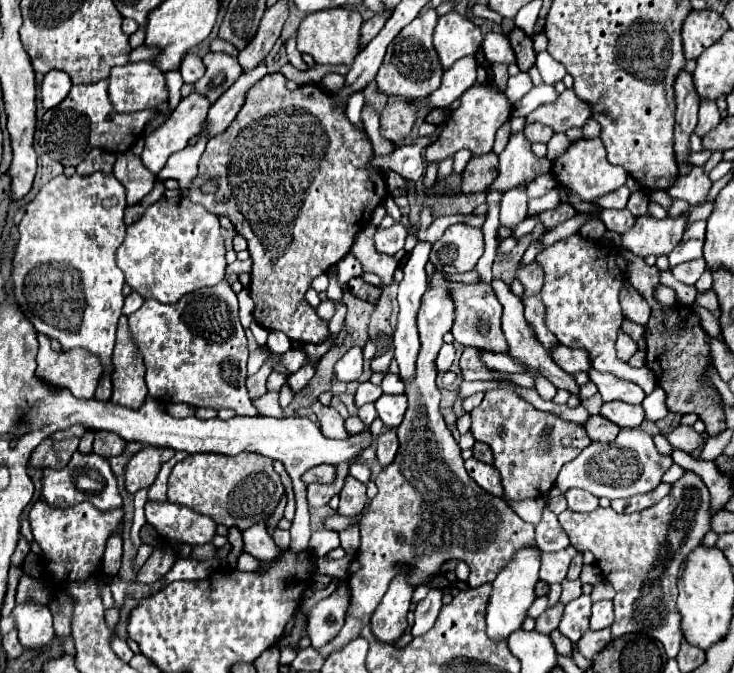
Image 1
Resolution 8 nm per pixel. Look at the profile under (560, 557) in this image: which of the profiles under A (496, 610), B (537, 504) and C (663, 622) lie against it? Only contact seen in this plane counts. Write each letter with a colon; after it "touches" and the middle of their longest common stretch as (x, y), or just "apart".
A: touches (540, 565)
B: apart
C: touches (575, 546)

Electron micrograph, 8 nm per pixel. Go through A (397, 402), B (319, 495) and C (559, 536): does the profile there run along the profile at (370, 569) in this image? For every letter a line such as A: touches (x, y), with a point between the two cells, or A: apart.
A: touches (405, 411)
B: apart
C: touches (535, 537)

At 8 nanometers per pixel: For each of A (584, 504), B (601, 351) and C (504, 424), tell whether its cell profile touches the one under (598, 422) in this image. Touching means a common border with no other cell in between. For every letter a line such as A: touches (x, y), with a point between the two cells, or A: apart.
A: apart
B: apart
C: touches (586, 433)

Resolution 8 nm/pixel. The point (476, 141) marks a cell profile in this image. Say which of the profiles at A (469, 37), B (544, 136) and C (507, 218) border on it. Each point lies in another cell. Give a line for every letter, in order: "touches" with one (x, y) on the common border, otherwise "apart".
A: apart
B: apart
C: apart

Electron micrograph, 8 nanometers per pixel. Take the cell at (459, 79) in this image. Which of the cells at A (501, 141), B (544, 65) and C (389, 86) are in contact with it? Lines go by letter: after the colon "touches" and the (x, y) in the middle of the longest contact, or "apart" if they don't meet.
A: apart
B: apart
C: touches (438, 86)

